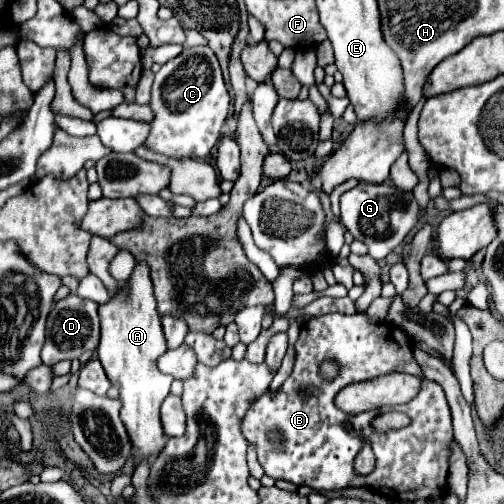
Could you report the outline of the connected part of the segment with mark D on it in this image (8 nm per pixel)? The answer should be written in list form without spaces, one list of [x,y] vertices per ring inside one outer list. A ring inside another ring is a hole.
[[[76,294],[66,296],[56,302],[46,322],[46,344],[42,348],[42,362],[52,366],[60,360],[74,360],[86,350],[96,350],[100,342],[100,320],[98,320],[98,304],[92,300],[82,300]]]

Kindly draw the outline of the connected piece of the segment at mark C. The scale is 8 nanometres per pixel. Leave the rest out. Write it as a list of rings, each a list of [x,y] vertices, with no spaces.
[[[186,48],[156,72],[150,100],[154,118],[150,122],[150,134],[144,146],[176,160],[206,158],[222,134],[228,106],[230,96],[212,48]]]

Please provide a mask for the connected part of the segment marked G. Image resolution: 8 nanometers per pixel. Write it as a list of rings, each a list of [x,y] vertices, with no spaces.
[[[360,182],[358,186],[346,190],[340,196],[340,218],[348,232],[368,246],[368,254],[374,260],[384,260],[418,222],[420,208],[412,196],[412,192],[398,190],[392,184],[366,184]]]

